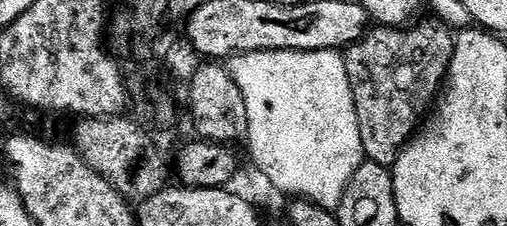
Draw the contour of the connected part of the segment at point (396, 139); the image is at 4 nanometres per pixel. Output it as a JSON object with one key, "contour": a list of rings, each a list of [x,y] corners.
{"contour":[[[429,17],[426,23],[421,22],[417,21],[406,27],[374,26],[365,32],[365,36],[358,43],[351,44],[343,55],[347,77],[351,81],[351,93],[359,121],[359,137],[363,141],[365,159],[390,169],[396,165],[397,158],[401,156],[401,148],[413,138],[415,132],[422,126],[427,112],[434,106],[445,76],[449,74],[453,56],[454,32],[433,17]]]}

